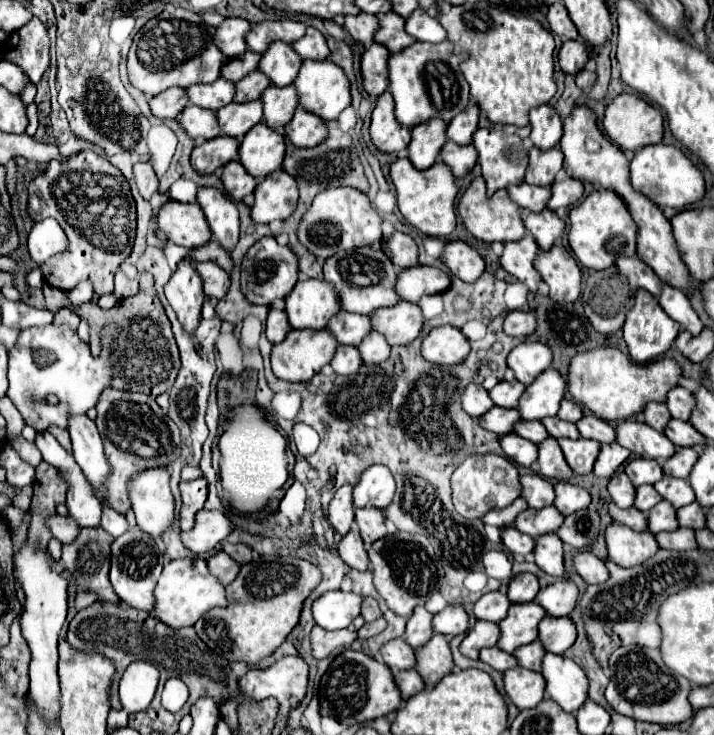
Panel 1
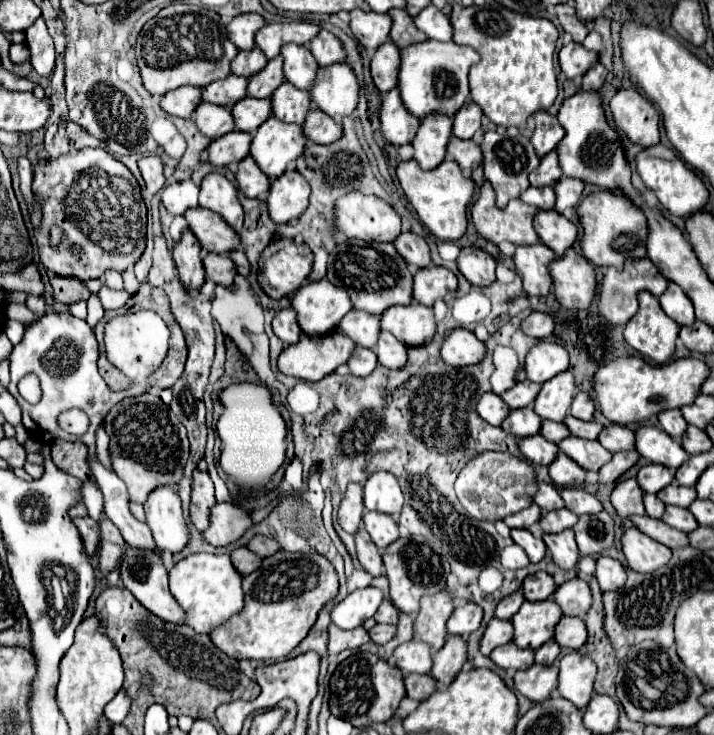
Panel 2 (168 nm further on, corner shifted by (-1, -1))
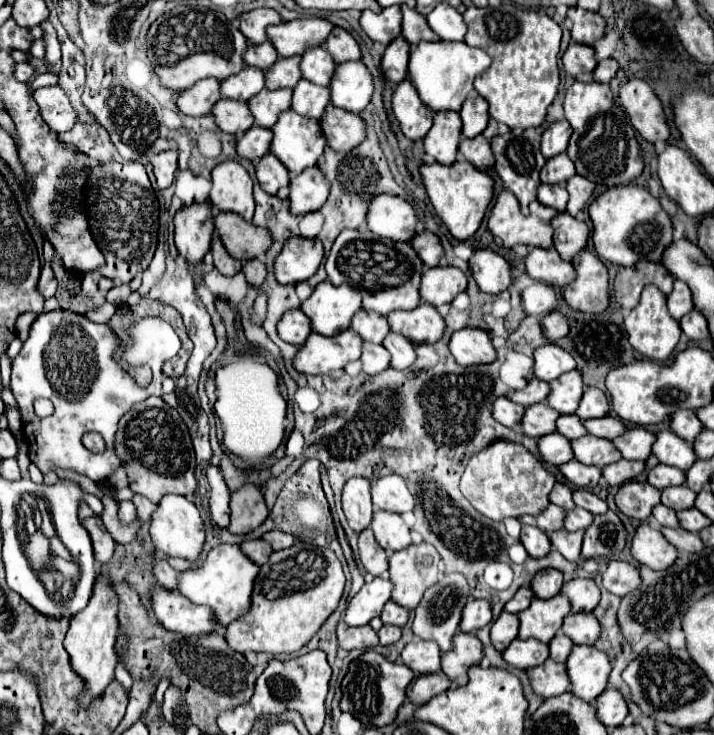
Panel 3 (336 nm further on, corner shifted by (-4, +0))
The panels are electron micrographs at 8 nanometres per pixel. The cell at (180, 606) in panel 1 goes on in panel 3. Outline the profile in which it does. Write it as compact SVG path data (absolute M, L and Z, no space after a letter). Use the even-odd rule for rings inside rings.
M217 545L209 551L201 567L185 569L179 575L177 591L197 605L207 605L213 611L215 621L227 627L233 619L249 611L253 581L257 573L259 573L259 567L255 567L255 563L249 563L249 559L241 553L239 545Z

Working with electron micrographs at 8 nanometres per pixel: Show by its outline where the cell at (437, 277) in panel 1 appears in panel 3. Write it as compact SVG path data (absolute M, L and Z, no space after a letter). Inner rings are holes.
M435 267L425 269L421 277L421 299L439 307L443 303L451 303L457 293L465 291L467 277L457 267Z

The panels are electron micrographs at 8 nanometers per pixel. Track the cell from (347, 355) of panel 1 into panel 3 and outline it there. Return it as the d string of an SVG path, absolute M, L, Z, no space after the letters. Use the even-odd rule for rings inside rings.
M363 343L363 355L361 355L361 363L363 363L363 371L367 375L375 375L381 373L383 369L389 367L389 351L383 345L375 345L375 343Z

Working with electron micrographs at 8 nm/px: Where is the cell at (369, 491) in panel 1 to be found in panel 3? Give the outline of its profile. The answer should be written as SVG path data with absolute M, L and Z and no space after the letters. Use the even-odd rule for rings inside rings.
M387 475L371 483L371 497L375 509L385 509L391 513L407 513L413 511L415 505L413 495L399 475Z

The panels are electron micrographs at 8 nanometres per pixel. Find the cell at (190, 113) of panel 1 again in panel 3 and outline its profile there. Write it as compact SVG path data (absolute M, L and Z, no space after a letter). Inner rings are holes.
M219 99L213 109L211 115L215 117L217 127L223 133L231 133L231 135L243 135L251 125L251 113L247 111L247 103L243 101L231 101L231 99Z

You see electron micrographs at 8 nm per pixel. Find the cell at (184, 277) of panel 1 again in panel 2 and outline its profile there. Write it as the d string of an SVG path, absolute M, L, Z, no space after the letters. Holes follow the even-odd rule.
M186 228L172 250L184 288L198 290L204 284L204 266L202 266L200 250L202 250L200 242L196 240L196 236L192 236L192 230Z

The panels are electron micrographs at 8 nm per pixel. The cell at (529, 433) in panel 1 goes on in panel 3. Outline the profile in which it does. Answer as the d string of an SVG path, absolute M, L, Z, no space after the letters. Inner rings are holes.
M559 415L557 419L557 433L561 433L567 439L579 439L583 437L587 431L581 423L581 419L577 415Z

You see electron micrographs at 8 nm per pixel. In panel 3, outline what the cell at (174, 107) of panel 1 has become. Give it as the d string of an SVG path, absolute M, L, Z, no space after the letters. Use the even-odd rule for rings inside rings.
M203 79L197 81L193 87L179 93L175 105L181 113L189 117L201 117L211 111L211 107L219 101L219 81L217 79Z

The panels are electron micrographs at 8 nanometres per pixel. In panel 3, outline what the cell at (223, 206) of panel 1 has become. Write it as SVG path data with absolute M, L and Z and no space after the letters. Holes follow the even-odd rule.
M223 161L211 171L211 205L219 211L231 211L251 221L253 217L253 181L245 167L235 161Z

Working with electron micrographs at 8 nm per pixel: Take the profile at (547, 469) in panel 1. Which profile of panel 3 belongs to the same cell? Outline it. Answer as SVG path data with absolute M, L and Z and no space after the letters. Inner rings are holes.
M571 459L563 465L559 465L559 471L563 473L563 477L577 485L577 487L583 487L583 489L591 489L597 485L597 481L601 479L601 469L599 467L587 467L583 463L579 463L577 459Z

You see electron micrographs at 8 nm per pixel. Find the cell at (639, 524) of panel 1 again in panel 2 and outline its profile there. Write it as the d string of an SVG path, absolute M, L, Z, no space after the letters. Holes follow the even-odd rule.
M632 516L630 520L634 522L634 526L640 532L644 532L646 536L654 538L656 542L660 542L660 544L664 544L668 548L684 548L684 546L688 546L688 534L670 528L662 520L654 520L650 516Z

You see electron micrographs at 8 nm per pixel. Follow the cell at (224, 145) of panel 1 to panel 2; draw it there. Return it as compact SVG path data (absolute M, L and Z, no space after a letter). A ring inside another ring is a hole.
M230 132L222 138L212 140L212 144L206 150L206 160L214 166L228 166L234 162L240 162L248 156L248 148L252 142L252 134L248 132Z

